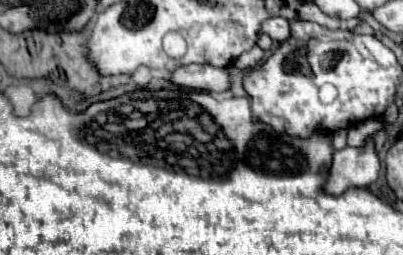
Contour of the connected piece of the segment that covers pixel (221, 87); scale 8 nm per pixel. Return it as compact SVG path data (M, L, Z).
M188 64L178 66L170 78L172 84L192 88L192 90L206 90L206 92L226 92L228 90L228 72L224 68L214 68L210 64Z

